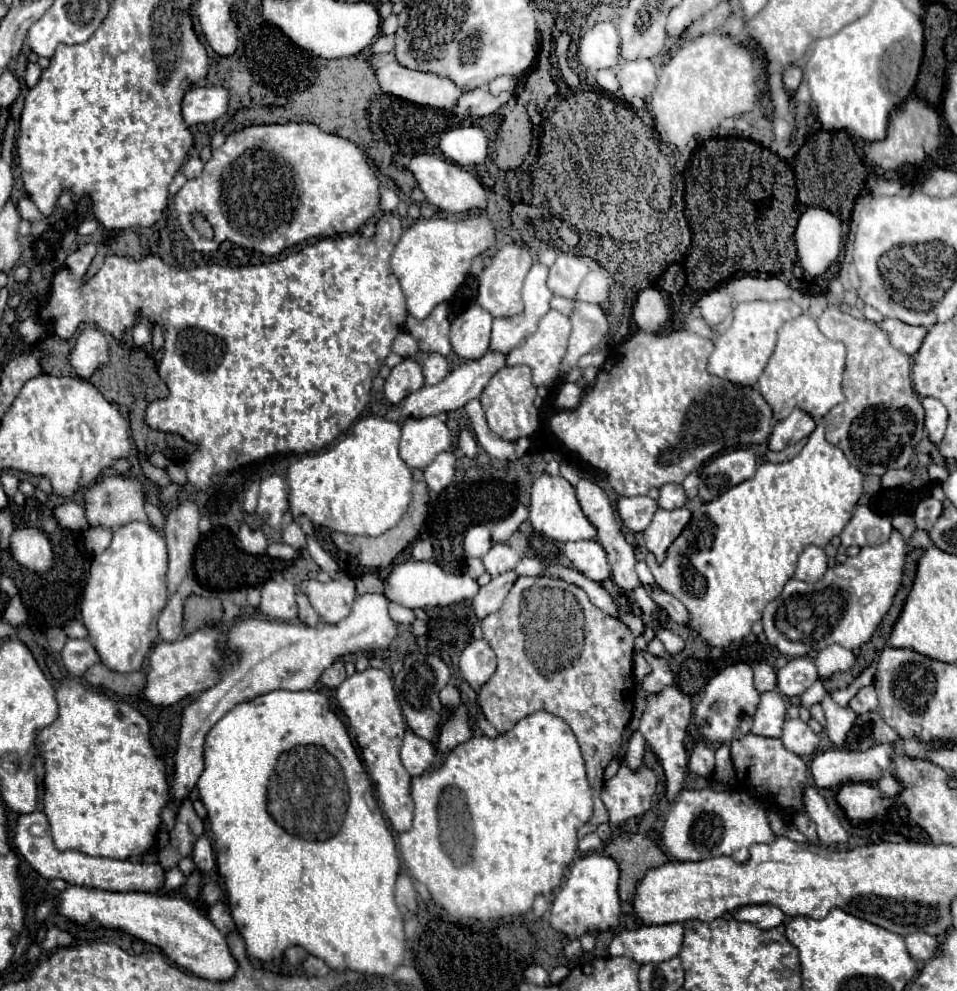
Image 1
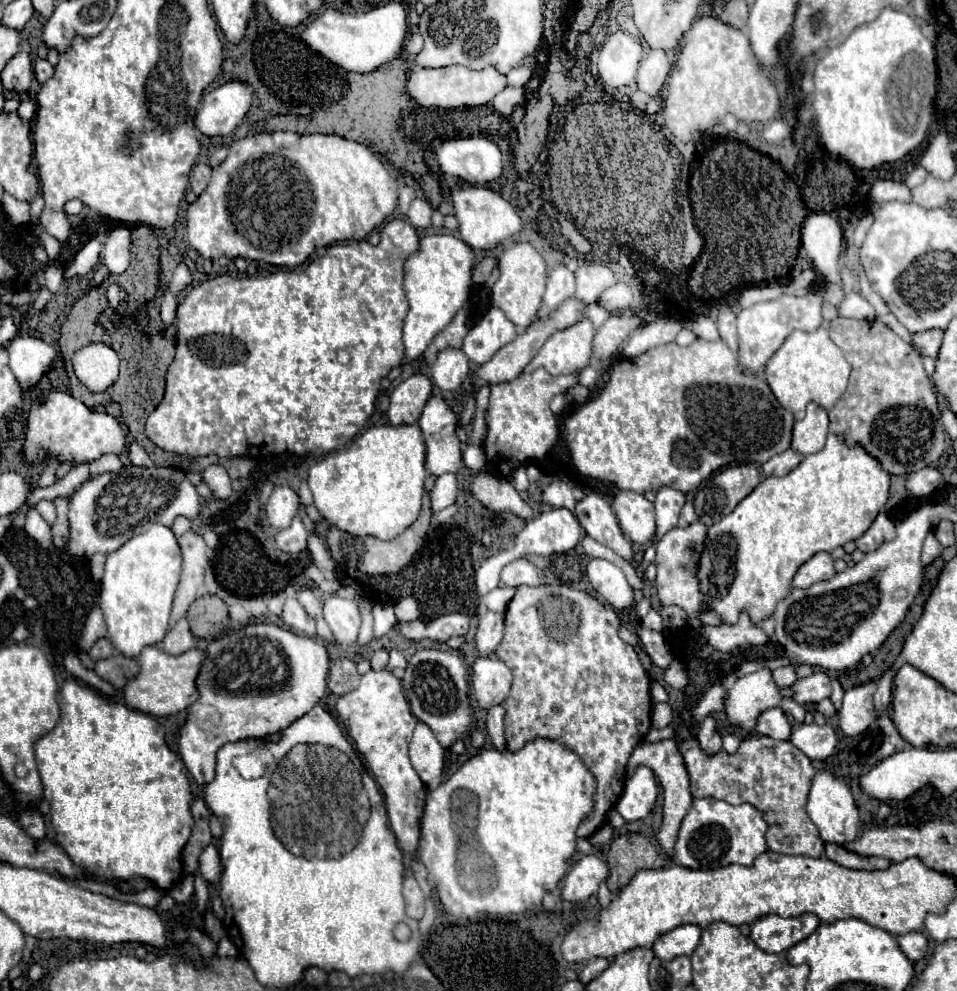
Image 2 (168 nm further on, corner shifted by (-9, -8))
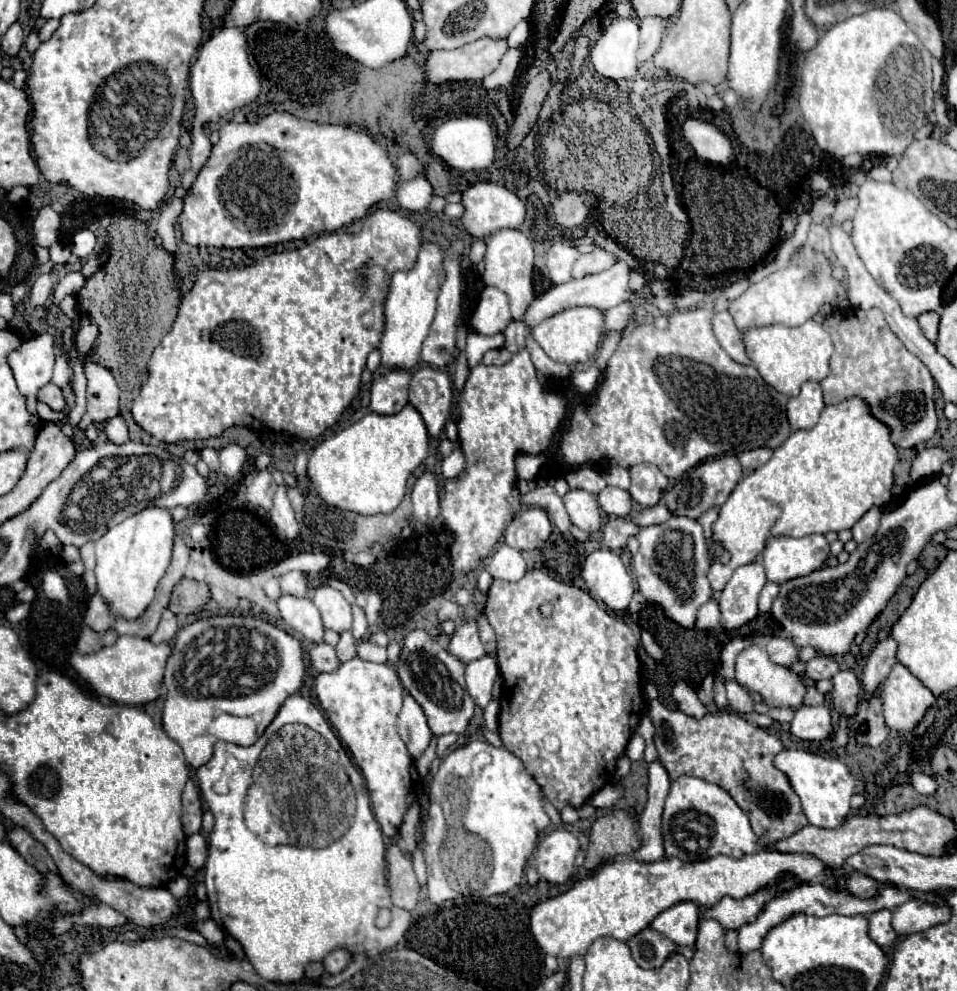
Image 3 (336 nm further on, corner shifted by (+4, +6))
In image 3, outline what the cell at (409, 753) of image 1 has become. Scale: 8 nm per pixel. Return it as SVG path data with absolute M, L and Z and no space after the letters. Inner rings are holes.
M405 693L403 709L399 713L399 735L413 759L417 759L431 741L431 729L427 725L423 709L409 693Z

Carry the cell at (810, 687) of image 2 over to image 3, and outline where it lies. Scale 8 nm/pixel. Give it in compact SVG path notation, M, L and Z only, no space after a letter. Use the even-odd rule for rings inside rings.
M817 655L813 657L807 667L805 667L805 675L811 681L819 681L819 679L831 679L837 671L839 671L839 663L833 657L825 657L825 655Z

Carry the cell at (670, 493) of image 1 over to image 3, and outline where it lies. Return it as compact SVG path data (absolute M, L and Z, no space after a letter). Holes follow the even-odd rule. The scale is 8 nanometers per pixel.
M647 463L631 467L629 473L631 473L629 493L633 501L637 501L643 509L657 505L669 483L667 477L655 465L647 465Z

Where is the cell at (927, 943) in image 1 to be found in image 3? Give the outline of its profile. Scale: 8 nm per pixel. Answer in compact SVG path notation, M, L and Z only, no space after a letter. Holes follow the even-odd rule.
M881 909L871 915L869 937L881 947L889 947L897 941L899 935L895 933L895 929L891 929L891 911L889 909Z

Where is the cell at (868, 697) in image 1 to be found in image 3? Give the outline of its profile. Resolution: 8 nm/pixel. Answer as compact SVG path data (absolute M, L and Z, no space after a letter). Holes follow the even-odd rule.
M887 637L885 641L879 641L877 647L871 651L867 663L865 663L865 669L863 669L863 691L867 695L875 693L877 687L881 685L881 681L889 675L891 667L897 663L897 645L891 637Z

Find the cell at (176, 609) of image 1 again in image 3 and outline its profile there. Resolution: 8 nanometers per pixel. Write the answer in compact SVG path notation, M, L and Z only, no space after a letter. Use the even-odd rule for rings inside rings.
M165 609L165 611L163 611L163 617L161 617L161 623L159 623L159 627L157 627L157 631L155 631L149 639L151 639L153 643L167 643L167 641L171 641L171 639L175 637L177 629L179 629L177 617L175 617L169 609Z

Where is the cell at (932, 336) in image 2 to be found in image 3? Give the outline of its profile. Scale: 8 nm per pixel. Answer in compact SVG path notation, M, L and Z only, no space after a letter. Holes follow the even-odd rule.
M923 313L917 317L919 327L923 329L923 335L935 343L937 341L937 325L939 325L939 315L937 313Z

